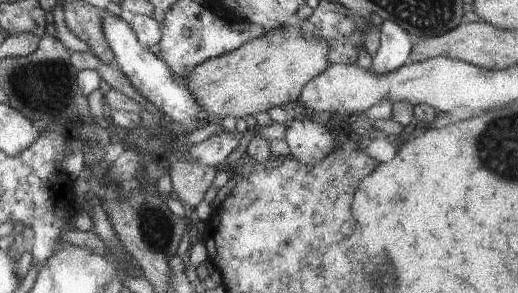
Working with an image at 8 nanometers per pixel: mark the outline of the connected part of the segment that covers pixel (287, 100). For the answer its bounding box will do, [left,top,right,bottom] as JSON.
[179,25,329,119]

